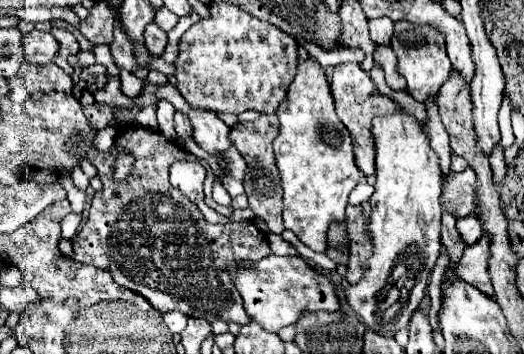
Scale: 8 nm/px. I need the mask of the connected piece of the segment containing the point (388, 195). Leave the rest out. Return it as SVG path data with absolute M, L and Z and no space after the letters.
M399 109L393 115L383 115L373 119L373 135L375 135L375 151L377 151L377 181L375 193L371 197L371 239L373 239L373 255L367 259L367 267L363 269L363 277L357 285L349 285L343 293L351 311L355 311L363 323L383 335L395 337L399 329L407 327L413 311L421 303L427 287L427 279L435 265L435 259L441 249L439 227L441 227L441 193L443 179L439 171L439 157L431 151L429 139L425 137L421 123L411 117L407 111Z

